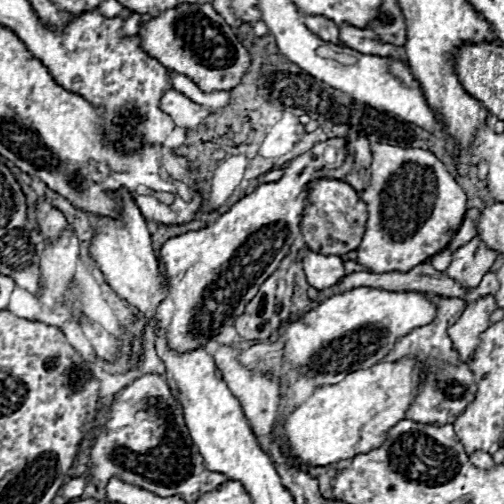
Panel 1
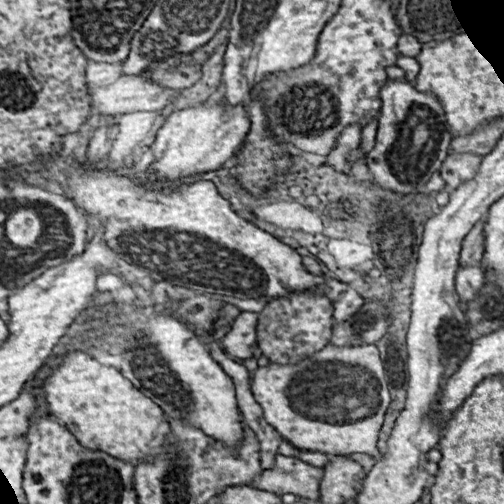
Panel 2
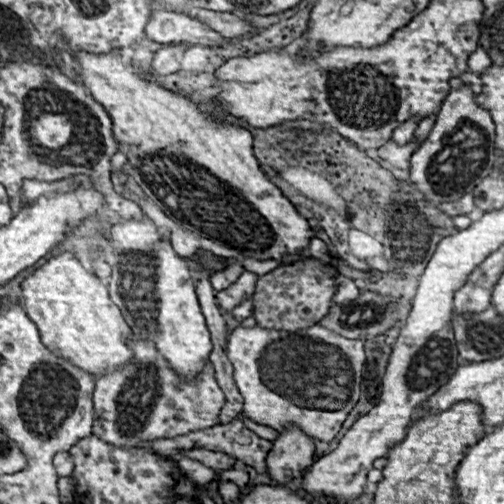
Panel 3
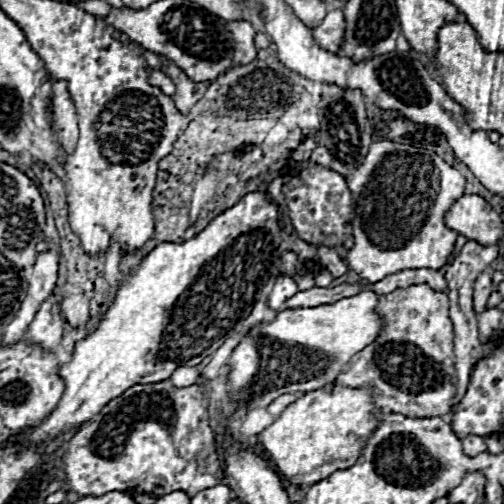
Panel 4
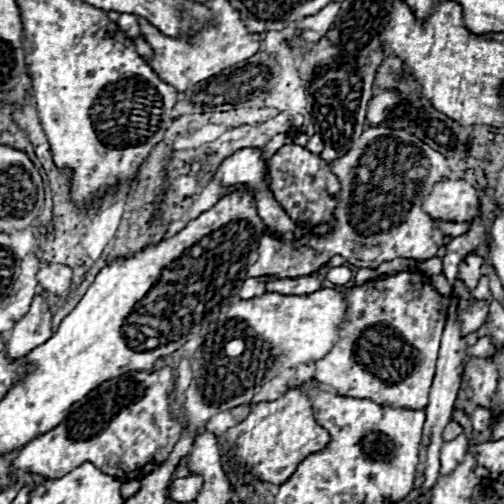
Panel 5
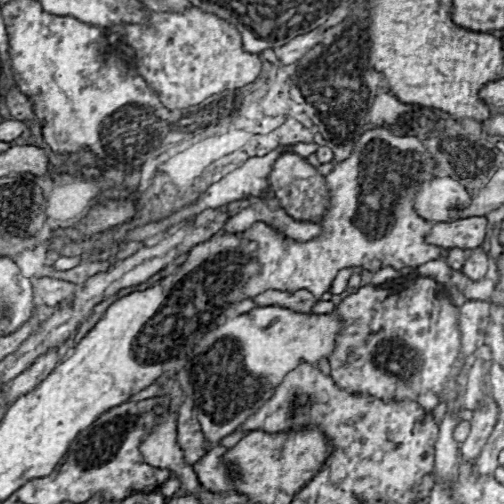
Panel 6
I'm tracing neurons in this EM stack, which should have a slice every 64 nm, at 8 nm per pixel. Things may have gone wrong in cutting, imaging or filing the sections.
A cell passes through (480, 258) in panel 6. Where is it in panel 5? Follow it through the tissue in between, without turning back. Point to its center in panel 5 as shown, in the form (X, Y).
(470, 269)

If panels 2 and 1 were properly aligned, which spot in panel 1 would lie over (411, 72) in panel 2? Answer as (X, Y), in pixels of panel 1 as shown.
(131, 15)

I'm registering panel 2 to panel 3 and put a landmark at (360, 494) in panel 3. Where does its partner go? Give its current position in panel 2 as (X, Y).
(419, 491)

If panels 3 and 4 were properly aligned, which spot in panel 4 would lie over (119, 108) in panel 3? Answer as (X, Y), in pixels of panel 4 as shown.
(125, 371)

